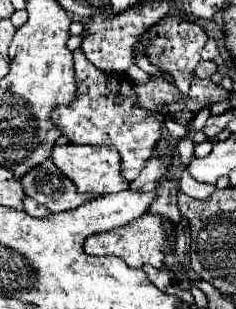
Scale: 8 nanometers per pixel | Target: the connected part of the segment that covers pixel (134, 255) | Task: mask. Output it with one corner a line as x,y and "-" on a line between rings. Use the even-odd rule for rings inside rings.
146,213
134,221
130,221
124,227
112,229
112,231
102,231
94,233
84,241
84,251
88,255
116,255
128,263
128,267
142,267
142,265
152,265
152,267
162,267
162,243
168,239
166,223
158,219
158,215

